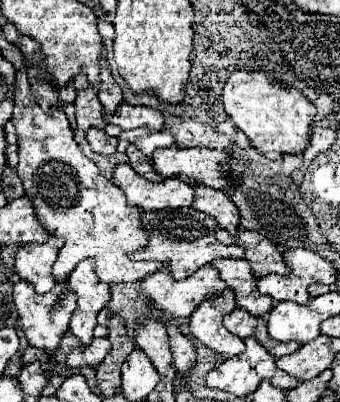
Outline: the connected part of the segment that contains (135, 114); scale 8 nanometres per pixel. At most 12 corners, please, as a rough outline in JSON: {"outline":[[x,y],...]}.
{"outline":[[122,103],[114,115],[104,111],[106,123],[120,129],[144,127],[160,131],[164,117],[150,107]]}

